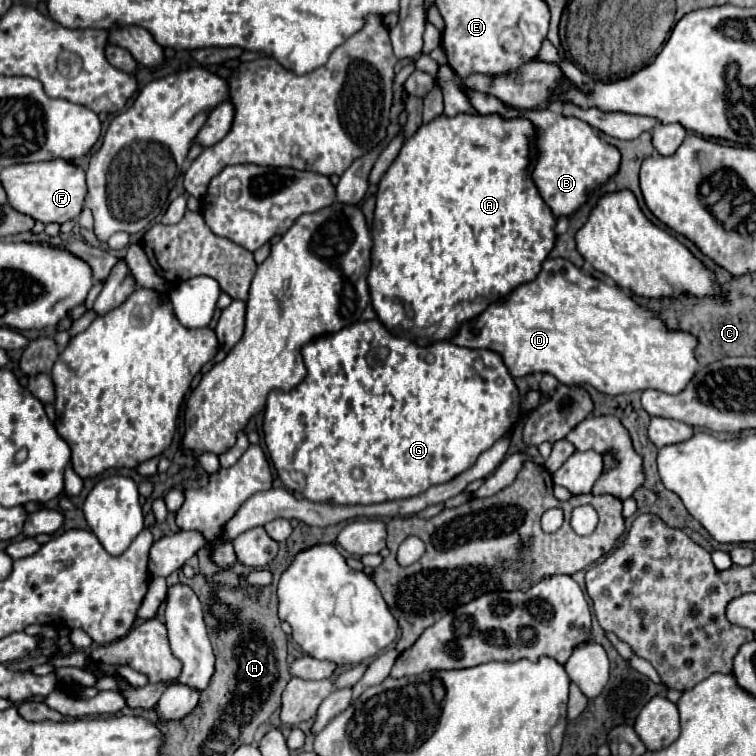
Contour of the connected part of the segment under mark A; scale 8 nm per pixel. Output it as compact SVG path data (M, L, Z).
M460 113L456 117L440 115L440 117L432 119L430 123L422 125L412 137L406 139L406 143L402 145L398 157L392 161L392 165L388 167L388 171L384 173L384 177L378 183L376 211L374 211L371 226L373 246L371 251L371 268L370 273L368 273L368 287L370 287L371 305L374 305L374 311L376 311L378 319L388 329L402 329L402 331L406 331L412 325L416 325L416 327L436 325L434 339L436 341L450 339L456 333L456 327L462 321L474 319L490 303L502 299L512 289L516 289L520 283L528 283L528 281L536 279L536 275L542 269L544 259L548 257L548 253L554 247L554 241L556 241L556 235L554 235L556 219L554 219L552 211L546 207L546 203L542 201L534 181L526 183L528 167L530 167L530 141L532 141L534 135L536 135L536 129L534 129L532 121L528 121L524 117L504 119L498 113L490 113L490 115Z

